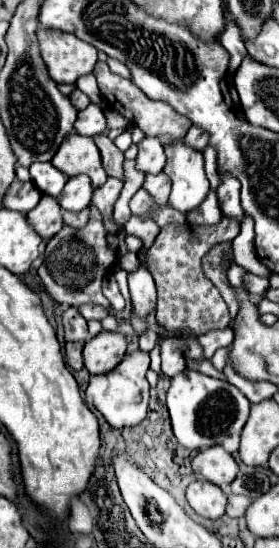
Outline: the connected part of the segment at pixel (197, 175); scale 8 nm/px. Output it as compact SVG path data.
M183 141L167 145L165 153L167 165L163 173L171 179L169 205L187 215L189 211L197 209L209 193L209 181L203 169L203 155L187 147Z

